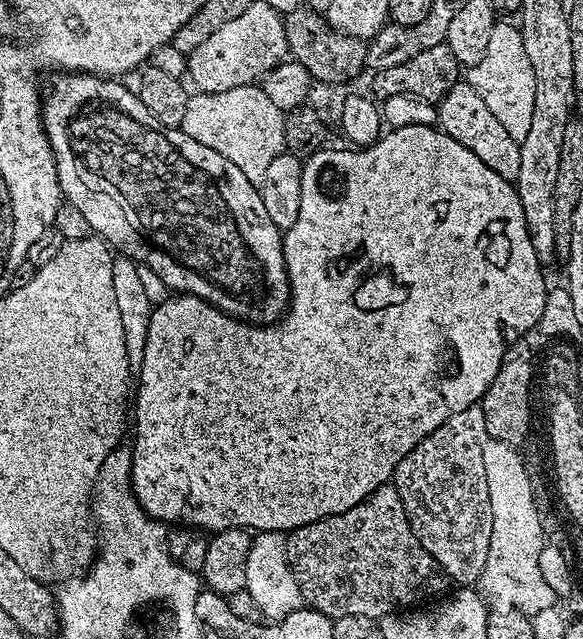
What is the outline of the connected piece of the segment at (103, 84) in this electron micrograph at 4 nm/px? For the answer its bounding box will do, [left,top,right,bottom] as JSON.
[43,72,289,325]

